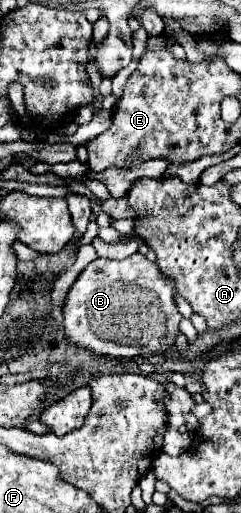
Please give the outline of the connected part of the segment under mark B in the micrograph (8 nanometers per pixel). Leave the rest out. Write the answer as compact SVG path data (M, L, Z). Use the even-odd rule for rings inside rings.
M133 254L133 256L129 256L129 258L125 258L125 260L107 260L107 258L97 258L97 260L93 260L81 274L79 274L79 278L75 280L75 284L69 288L69 294L67 294L67 300L65 300L65 306L63 306L63 328L65 328L65 336L67 336L67 342L69 344L73 344L73 346L79 346L79 348L85 348L85 350L91 350L93 354L99 354L101 356L101 344L109 344L109 350L111 350L111 346L115 346L115 352L117 352L117 346L135 346L135 348L141 348L141 346L147 346L149 348L149 354L163 354L163 352L167 352L173 344L175 344L175 336L179 334L179 322L183 320L183 316L179 314L179 310L177 310L177 304L175 304L175 294L177 292L177 288L175 288L175 282L173 282L173 278L165 278L161 272L159 272L159 268L157 268L157 264L155 262L149 262L143 254Z

